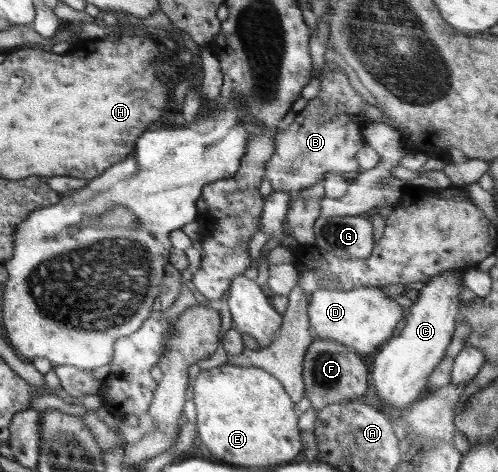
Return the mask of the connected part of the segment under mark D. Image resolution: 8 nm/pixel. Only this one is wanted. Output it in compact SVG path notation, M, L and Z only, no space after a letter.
M360 286L349 291L316 289L309 304L309 321L312 336L334 340L364 357L373 354L385 340L392 337L400 320L408 315L380 286Z

